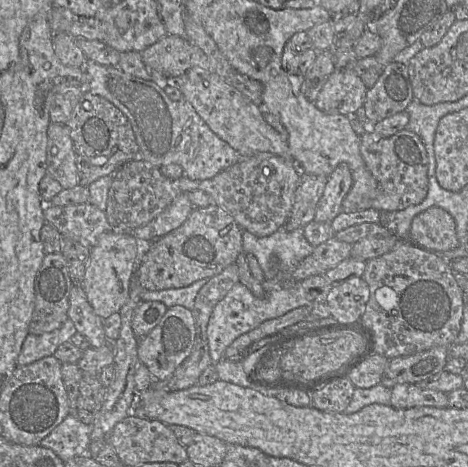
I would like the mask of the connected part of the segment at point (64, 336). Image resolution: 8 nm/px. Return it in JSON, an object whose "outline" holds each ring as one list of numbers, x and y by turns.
{"outline":[[68,320,58,329,34,335,29,333,22,345,21,352,17,358,17,365,24,366,38,361,44,357,52,356,58,346,70,341,77,332,73,322]]}

